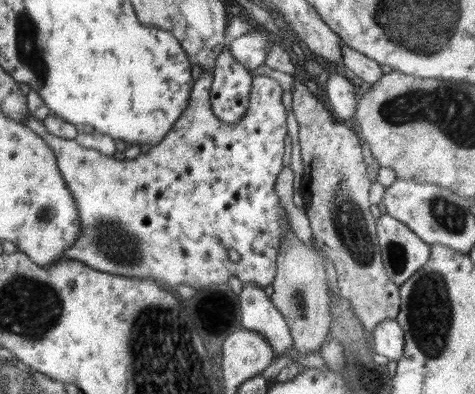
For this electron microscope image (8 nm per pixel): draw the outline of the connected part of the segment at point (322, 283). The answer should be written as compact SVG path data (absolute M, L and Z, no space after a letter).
M288 219L288 232L280 245L277 258L277 275L273 285L271 303L286 320L296 351L300 355L310 355L310 351L320 350L322 343L328 339L332 318L329 315L330 289L326 278L325 264L317 250L297 239Z

